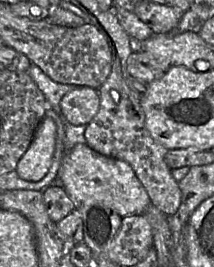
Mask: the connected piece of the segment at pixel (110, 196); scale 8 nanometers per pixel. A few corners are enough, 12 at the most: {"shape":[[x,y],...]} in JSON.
{"shape":[[87,143],[66,151],[57,179],[77,207],[121,217],[151,204],[127,162]]}

